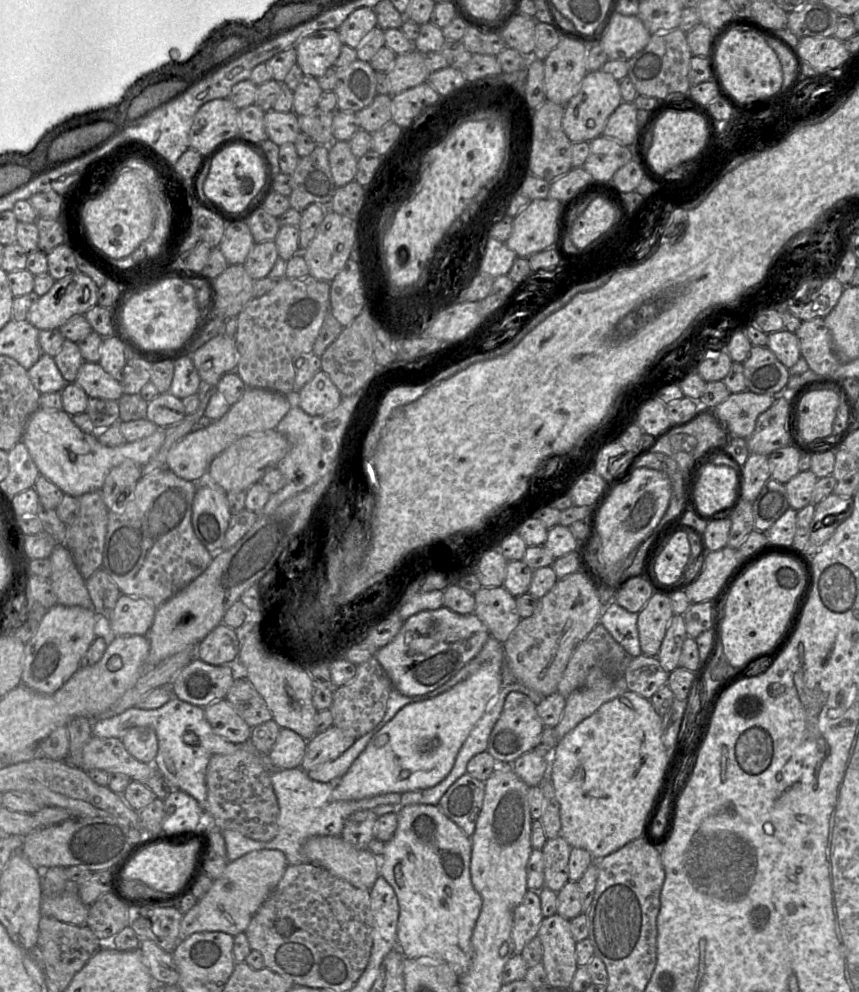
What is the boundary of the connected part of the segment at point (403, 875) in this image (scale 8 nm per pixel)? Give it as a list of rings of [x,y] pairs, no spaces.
[[[407,805],[400,807],[396,813],[398,818],[398,825],[393,837],[385,843],[384,852],[380,857],[379,875],[383,877],[387,883],[393,888],[399,905],[399,919],[397,926],[397,940],[398,948],[402,952],[405,958],[417,959],[417,958],[432,958],[436,960],[445,961],[459,976],[463,975],[470,967],[473,955],[472,948],[472,934],[476,925],[476,921],[480,915],[482,909],[482,898],[475,890],[470,873],[470,863],[472,854],[472,841],[471,838],[466,836],[464,832],[443,812],[437,805]]]

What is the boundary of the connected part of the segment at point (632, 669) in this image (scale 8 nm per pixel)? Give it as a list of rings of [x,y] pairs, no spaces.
[[[643,654],[634,657],[624,672],[626,688],[647,699],[650,699],[662,686],[667,685],[669,673],[663,669],[657,657]]]

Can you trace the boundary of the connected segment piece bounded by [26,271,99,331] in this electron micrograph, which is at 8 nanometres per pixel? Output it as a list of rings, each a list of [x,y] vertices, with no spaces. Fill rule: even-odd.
[[[76,271],[56,280],[51,289],[40,296],[36,305],[29,311],[26,320],[38,330],[59,329],[76,315],[84,315],[98,301],[97,284],[86,274]]]

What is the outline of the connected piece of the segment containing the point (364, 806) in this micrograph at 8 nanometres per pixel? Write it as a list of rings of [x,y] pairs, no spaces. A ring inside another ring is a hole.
[[[300,767],[273,772],[271,783],[279,807],[277,835],[272,840],[263,842],[248,838],[236,830],[222,830],[221,835],[230,862],[252,851],[270,849],[281,851],[289,866],[309,863],[303,853],[303,845],[308,838],[340,836],[346,819],[352,813],[370,810],[377,805],[399,805],[401,799],[399,793],[388,793],[355,801],[336,800],[332,795],[333,783],[316,782],[310,779]]]

